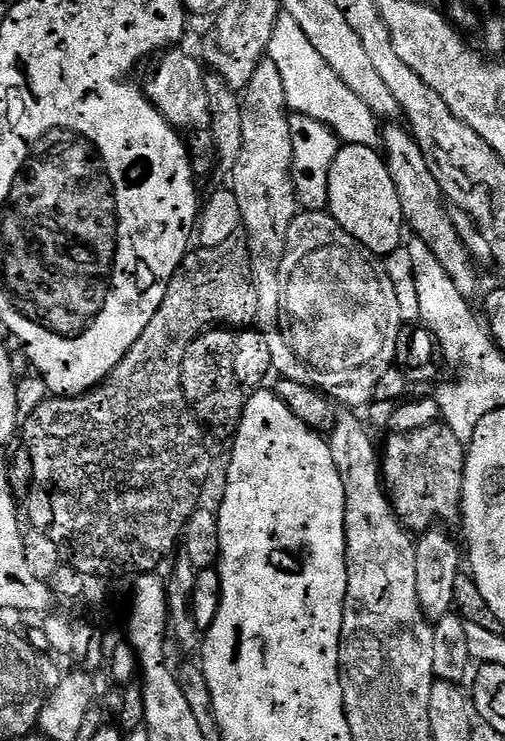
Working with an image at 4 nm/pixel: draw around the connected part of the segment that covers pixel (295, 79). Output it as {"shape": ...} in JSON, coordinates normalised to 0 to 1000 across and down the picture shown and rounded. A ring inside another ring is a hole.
{"shape":[[[602,54],[594,57],[578,57],[558,65],[558,73],[580,97],[564,101],[564,109],[574,115],[568,120],[572,147],[602,154],[608,161],[646,167],[683,193],[747,198],[752,189],[750,158],[707,128],[687,107],[663,97],[624,62]]]}

